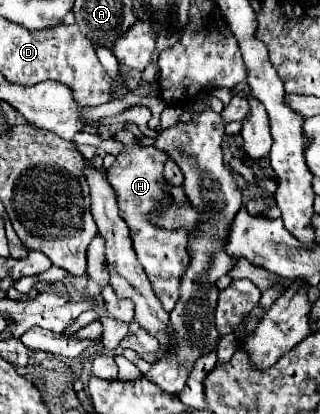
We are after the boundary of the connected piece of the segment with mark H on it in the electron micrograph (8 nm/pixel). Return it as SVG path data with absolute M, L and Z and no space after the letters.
M121 130L113 136L115 140L123 142L125 152L121 152L113 166L107 170L107 180L115 190L117 202L119 202L119 212L121 218L127 222L129 230L131 230L131 240L133 240L133 250L151 282L151 288L155 292L155 296L161 300L163 308L167 312L171 312L175 308L175 302L179 300L179 278L183 278L183 270L187 270L187 262L189 262L189 254L187 254L187 230L177 230L177 232L169 232L169 230L161 230L155 228L149 222L149 212L159 206L161 202L167 202L169 196L163 190L165 180L163 180L163 164L169 158L167 154L163 154L161 150L157 150L155 146L139 146L137 138L127 132Z

